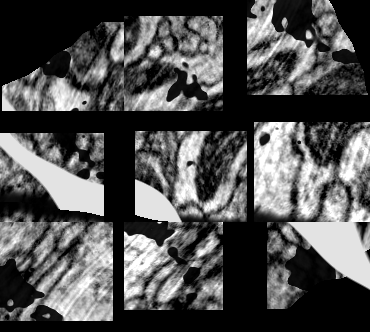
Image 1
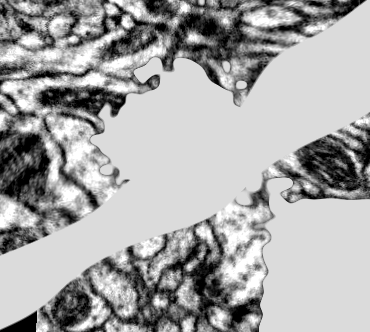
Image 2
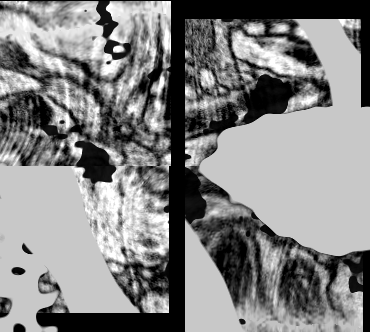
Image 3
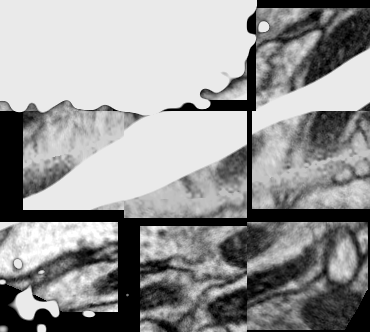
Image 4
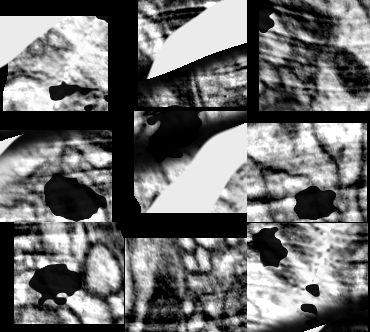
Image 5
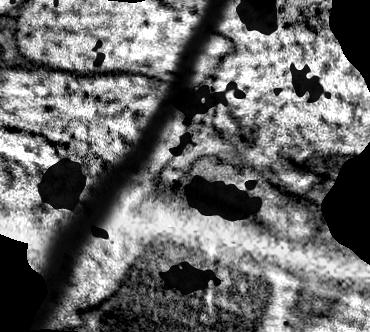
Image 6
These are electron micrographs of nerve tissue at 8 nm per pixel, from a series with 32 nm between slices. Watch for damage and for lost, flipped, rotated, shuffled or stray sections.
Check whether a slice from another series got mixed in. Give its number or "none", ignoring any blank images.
6

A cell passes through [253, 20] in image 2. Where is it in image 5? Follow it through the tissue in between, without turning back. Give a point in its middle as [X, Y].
[151, 38]

